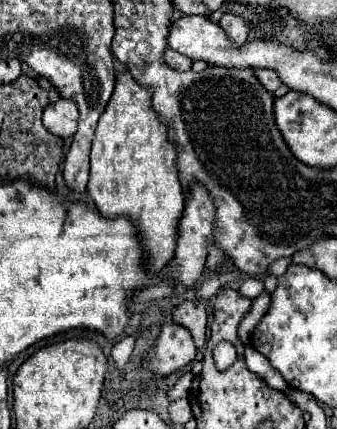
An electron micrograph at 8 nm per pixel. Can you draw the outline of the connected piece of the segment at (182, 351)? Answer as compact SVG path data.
M166 317L160 327L156 345L150 353L152 371L158 375L168 375L192 363L194 357L196 357L196 347L190 331L174 323L170 317Z

